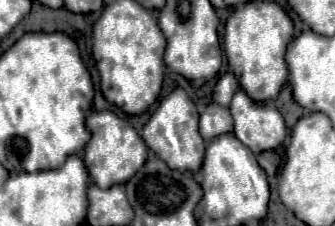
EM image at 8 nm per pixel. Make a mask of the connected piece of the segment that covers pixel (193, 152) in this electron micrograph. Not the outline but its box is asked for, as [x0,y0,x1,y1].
[142,89,204,171]

